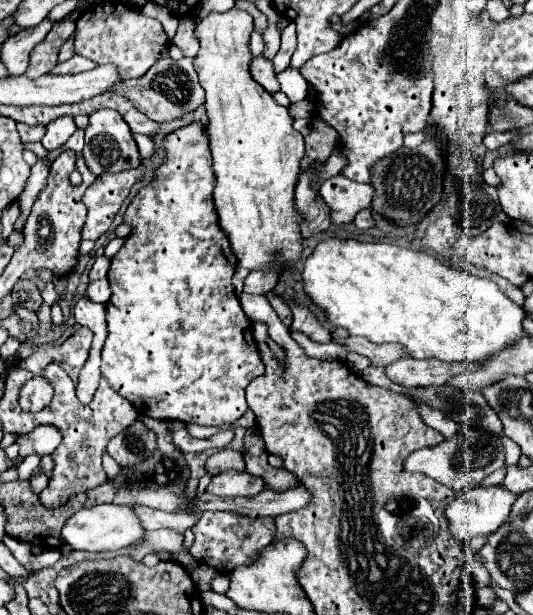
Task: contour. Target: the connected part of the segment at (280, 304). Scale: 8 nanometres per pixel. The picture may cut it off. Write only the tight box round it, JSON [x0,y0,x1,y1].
[265,292,293,326]

